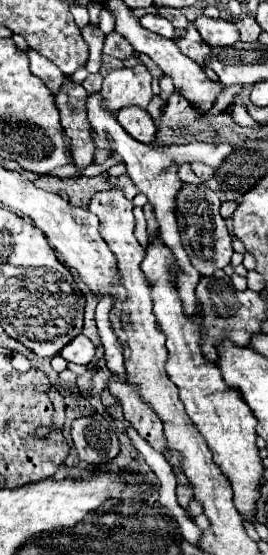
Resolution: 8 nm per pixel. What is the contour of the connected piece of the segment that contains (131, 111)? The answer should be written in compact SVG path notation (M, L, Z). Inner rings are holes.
M128 106L128 108L122 108L116 114L116 120L138 142L144 142L144 144L152 144L154 142L158 128L156 128L152 116L146 110Z

